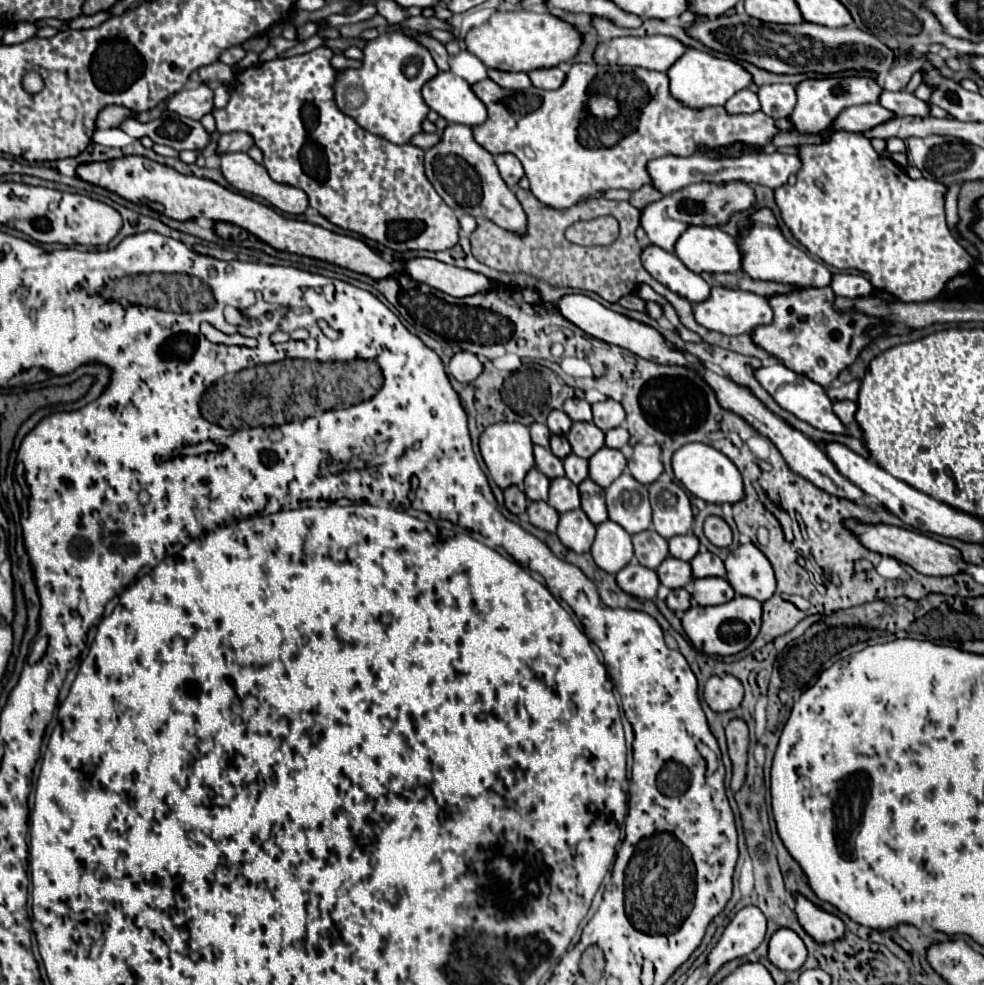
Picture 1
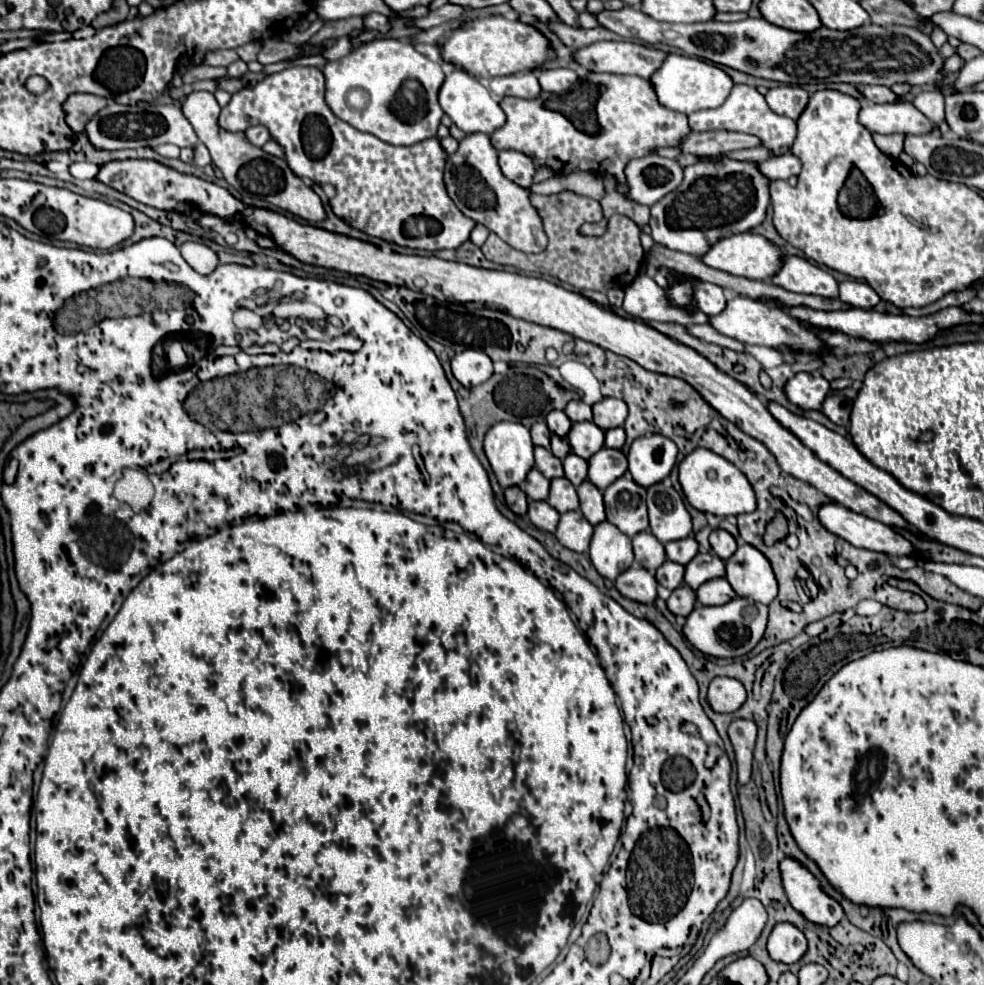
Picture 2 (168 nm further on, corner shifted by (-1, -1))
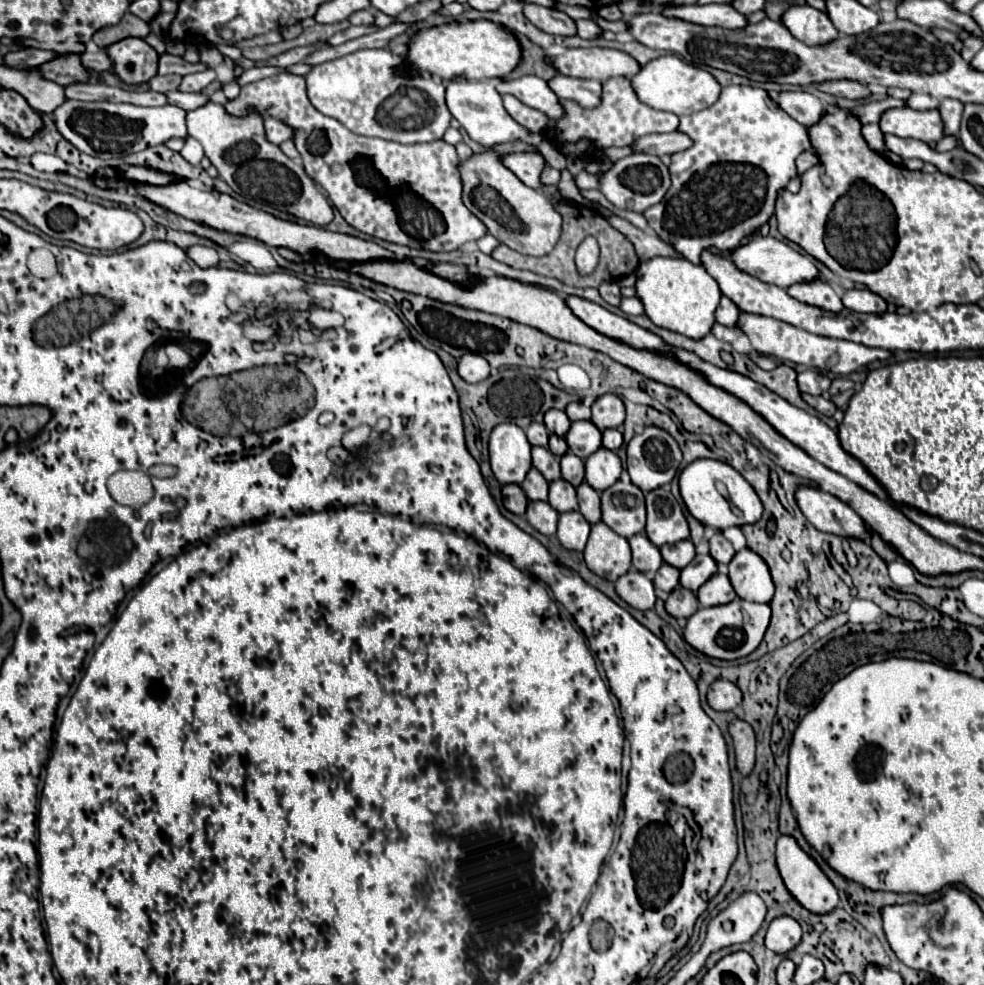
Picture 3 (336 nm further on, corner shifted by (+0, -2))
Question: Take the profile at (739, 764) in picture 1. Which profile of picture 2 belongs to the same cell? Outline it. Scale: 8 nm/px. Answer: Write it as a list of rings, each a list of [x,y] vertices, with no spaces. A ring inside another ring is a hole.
[[[732,720],[728,728],[738,764],[738,784],[746,784],[752,772],[752,752],[756,744],[756,724],[752,720]]]

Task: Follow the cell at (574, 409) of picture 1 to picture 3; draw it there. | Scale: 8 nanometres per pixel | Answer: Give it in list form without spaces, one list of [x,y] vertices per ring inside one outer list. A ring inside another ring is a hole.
[[[573,401],[573,403],[569,403],[569,405],[567,405],[567,409],[565,409],[565,413],[567,413],[567,417],[569,417],[571,421],[591,419],[591,409],[589,409],[589,407],[585,407],[581,401]]]

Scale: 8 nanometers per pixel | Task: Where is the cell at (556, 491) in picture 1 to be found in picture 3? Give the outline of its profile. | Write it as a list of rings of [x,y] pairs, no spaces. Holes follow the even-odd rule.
[[[563,479],[559,481],[553,481],[549,485],[549,505],[559,511],[559,513],[565,513],[565,511],[575,511],[579,509],[577,505],[577,495],[575,495],[575,487]]]

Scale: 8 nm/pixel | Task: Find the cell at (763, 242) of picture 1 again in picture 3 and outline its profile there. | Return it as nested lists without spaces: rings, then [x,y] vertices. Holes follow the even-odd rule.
[[[815,277],[811,281],[803,281],[803,283],[795,283],[795,285],[791,285],[787,289],[787,293],[791,297],[795,297],[797,301],[803,301],[803,303],[815,305],[815,307],[821,307],[825,311],[839,313],[843,309],[843,303],[841,303],[839,295],[821,277]]]

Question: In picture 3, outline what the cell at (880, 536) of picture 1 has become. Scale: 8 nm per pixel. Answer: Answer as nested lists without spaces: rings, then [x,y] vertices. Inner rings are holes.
[[[799,487],[795,493],[803,515],[819,529],[839,537],[869,541],[871,531],[865,521],[843,501],[815,487]]]

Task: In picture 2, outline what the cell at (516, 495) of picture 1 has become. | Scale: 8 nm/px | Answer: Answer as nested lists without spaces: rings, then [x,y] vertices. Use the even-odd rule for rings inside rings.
[[[518,486],[506,488],[504,496],[506,496],[506,504],[508,504],[508,508],[510,508],[512,512],[516,512],[516,514],[520,514],[520,516],[522,516],[522,514],[526,514],[528,498],[524,496],[524,492],[522,492]]]

